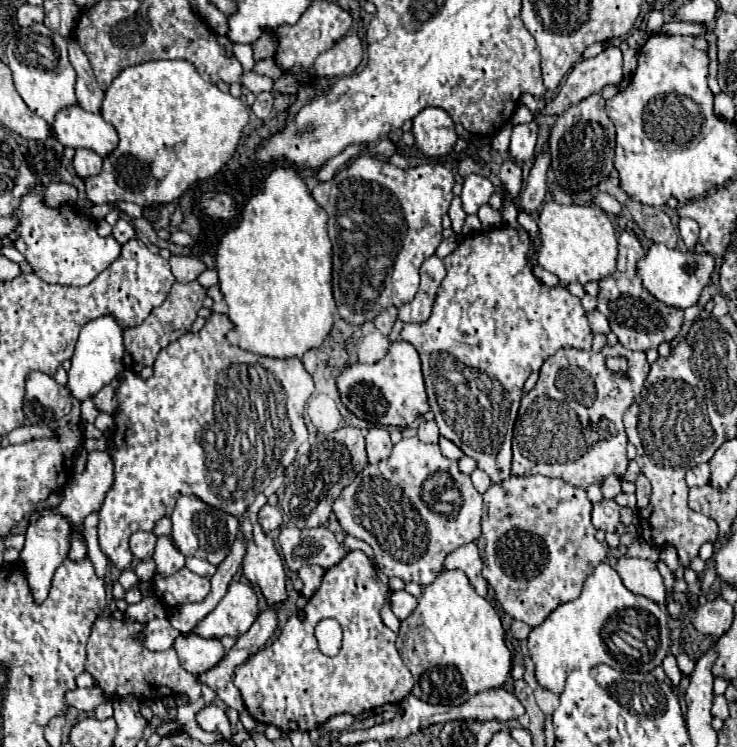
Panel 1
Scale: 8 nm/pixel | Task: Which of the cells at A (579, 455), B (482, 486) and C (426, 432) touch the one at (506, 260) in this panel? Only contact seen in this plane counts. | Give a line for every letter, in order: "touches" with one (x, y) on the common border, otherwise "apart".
A: touches (512, 434)
B: touches (485, 474)
C: touches (437, 427)

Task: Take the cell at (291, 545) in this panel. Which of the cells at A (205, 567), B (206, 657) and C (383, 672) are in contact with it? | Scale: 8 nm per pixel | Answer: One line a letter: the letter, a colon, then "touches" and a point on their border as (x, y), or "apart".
A: apart
B: apart
C: touches (337, 562)

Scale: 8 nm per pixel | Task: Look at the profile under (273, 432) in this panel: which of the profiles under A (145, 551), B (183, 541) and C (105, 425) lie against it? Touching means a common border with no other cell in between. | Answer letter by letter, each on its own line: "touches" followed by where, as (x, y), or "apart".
A: touches (129, 539)
B: touches (207, 504)
C: touches (114, 426)

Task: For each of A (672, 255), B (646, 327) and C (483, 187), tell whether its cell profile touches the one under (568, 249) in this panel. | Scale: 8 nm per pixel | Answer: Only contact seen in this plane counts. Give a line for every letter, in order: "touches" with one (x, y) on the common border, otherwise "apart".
A: apart
B: touches (616, 258)
C: apart

